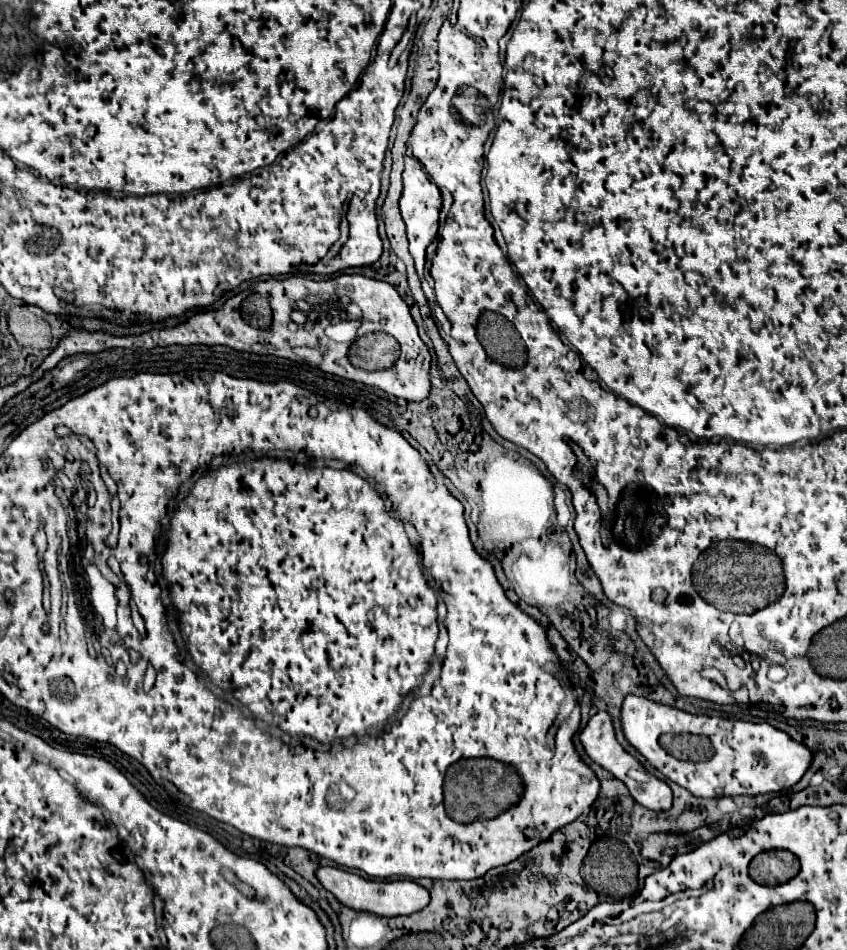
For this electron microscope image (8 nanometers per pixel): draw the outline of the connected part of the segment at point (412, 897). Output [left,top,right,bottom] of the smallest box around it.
[316,867,430,917]

